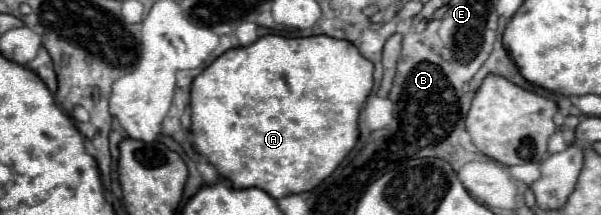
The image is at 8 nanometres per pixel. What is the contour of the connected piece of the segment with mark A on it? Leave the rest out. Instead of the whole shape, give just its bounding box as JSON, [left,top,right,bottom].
[192,35,374,199]

